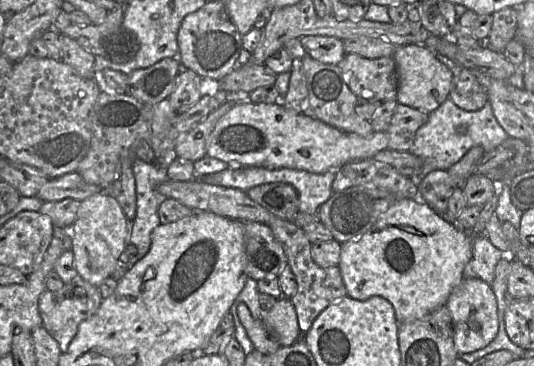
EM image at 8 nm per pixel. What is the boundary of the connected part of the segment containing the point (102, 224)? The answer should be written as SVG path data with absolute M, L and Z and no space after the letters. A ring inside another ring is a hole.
M100 192L80 202L76 220L71 225L71 251L78 275L99 288L110 277L126 246L128 220L116 199Z

